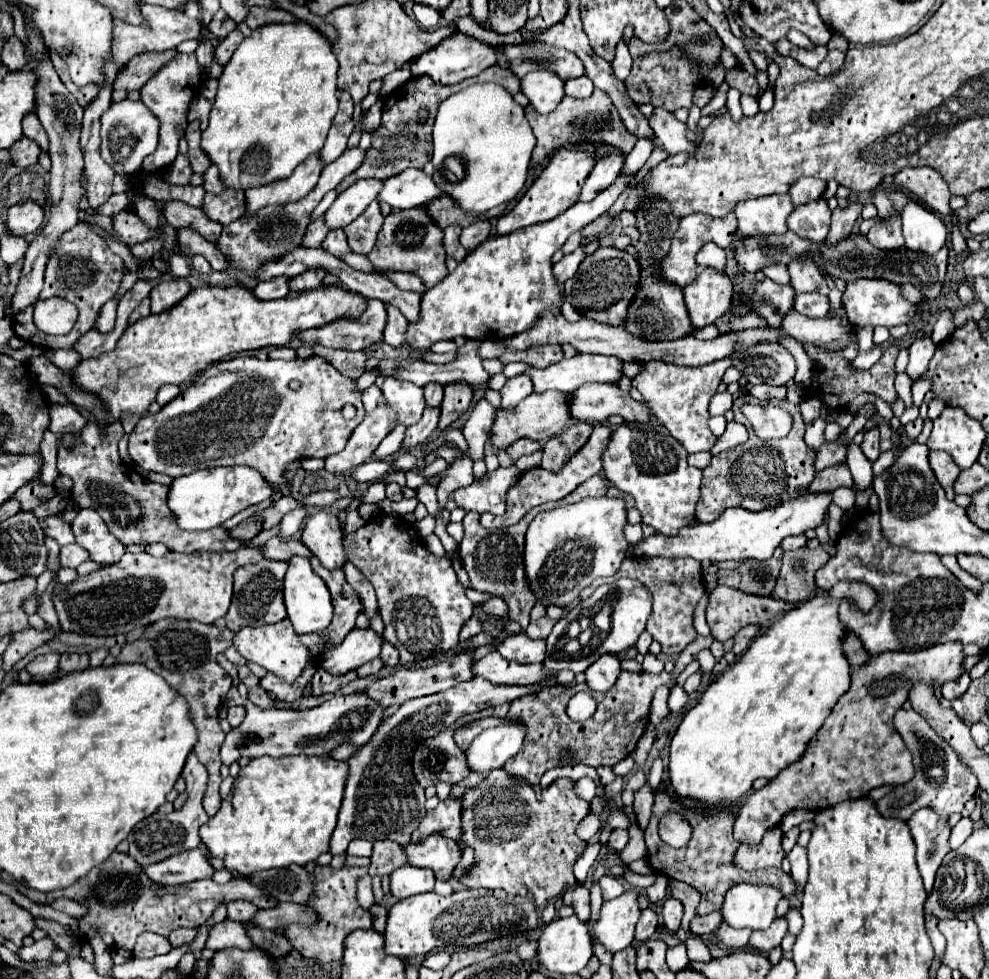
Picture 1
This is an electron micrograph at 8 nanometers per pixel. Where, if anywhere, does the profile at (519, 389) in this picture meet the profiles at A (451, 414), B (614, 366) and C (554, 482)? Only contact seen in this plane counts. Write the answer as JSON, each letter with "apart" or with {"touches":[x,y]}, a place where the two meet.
{"A":"apart","B":{"touches":[531,379]},"C":"apart"}

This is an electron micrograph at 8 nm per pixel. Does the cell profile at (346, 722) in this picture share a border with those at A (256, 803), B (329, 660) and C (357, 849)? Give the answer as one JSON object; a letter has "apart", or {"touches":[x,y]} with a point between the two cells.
{"A":{"touches":[288,755]},"B":"apart","C":"apart"}

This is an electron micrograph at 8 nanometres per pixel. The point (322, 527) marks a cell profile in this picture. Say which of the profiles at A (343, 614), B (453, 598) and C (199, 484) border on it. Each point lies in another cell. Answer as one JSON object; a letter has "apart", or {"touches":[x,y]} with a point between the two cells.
{"A":{"touches":[324,565]},"B":{"touches":[343,547]},"C":"apart"}

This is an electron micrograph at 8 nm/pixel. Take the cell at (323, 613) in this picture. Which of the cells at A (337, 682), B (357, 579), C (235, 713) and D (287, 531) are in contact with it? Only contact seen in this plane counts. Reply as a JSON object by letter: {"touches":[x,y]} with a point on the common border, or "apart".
{"A":"apart","B":"apart","C":"apart","D":"apart"}

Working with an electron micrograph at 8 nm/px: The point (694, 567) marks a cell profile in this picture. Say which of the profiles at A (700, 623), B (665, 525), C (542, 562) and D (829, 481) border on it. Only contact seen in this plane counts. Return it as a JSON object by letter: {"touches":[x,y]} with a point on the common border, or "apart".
{"A":{"touches":[693,613]},"B":"apart","C":{"touches":[619,567]},"D":"apart"}

